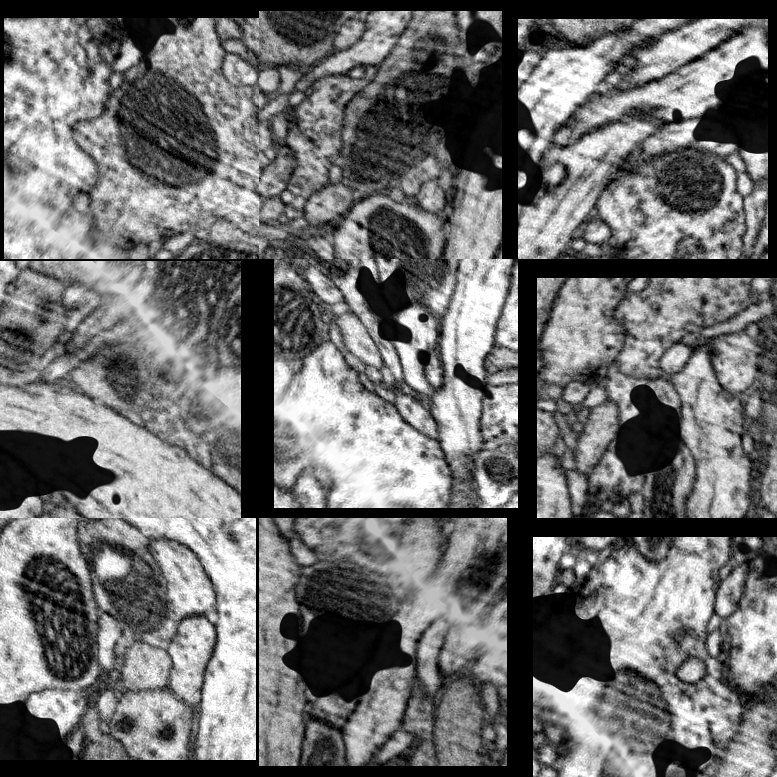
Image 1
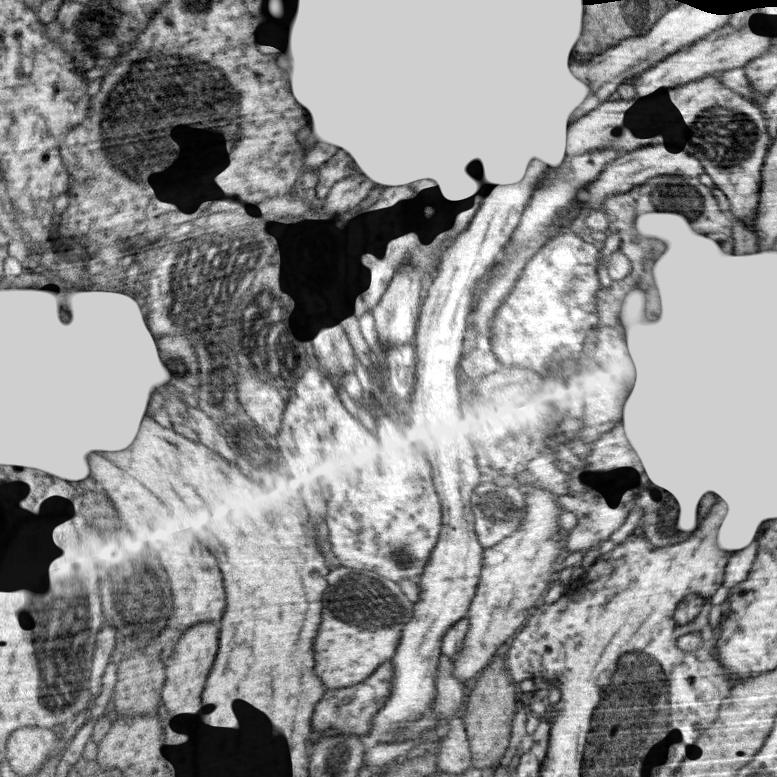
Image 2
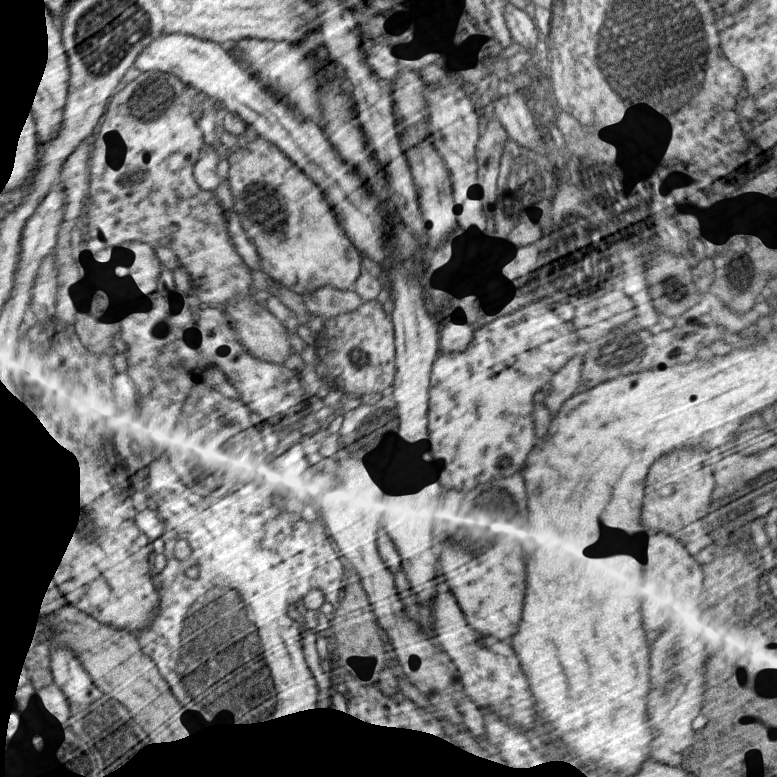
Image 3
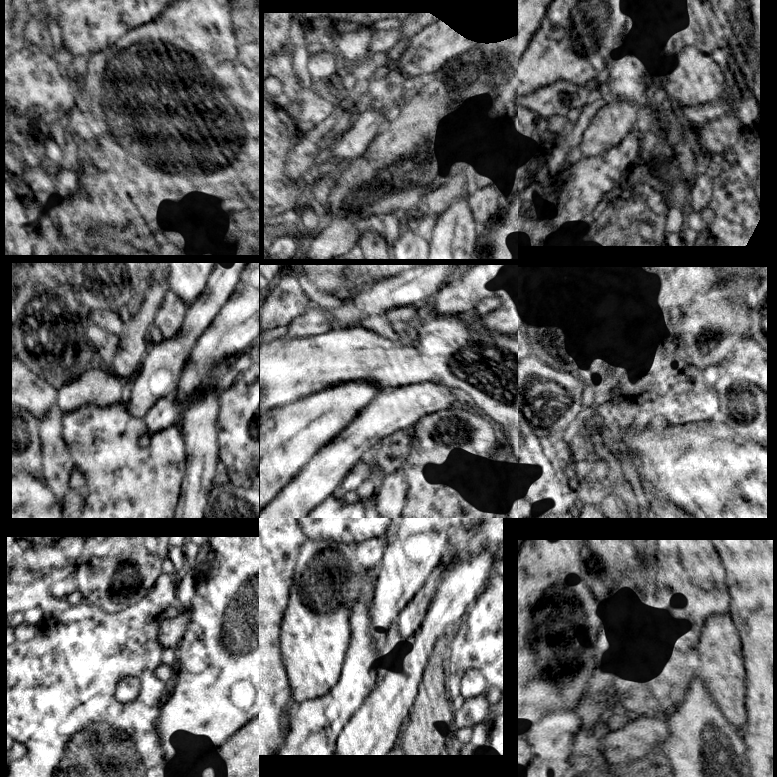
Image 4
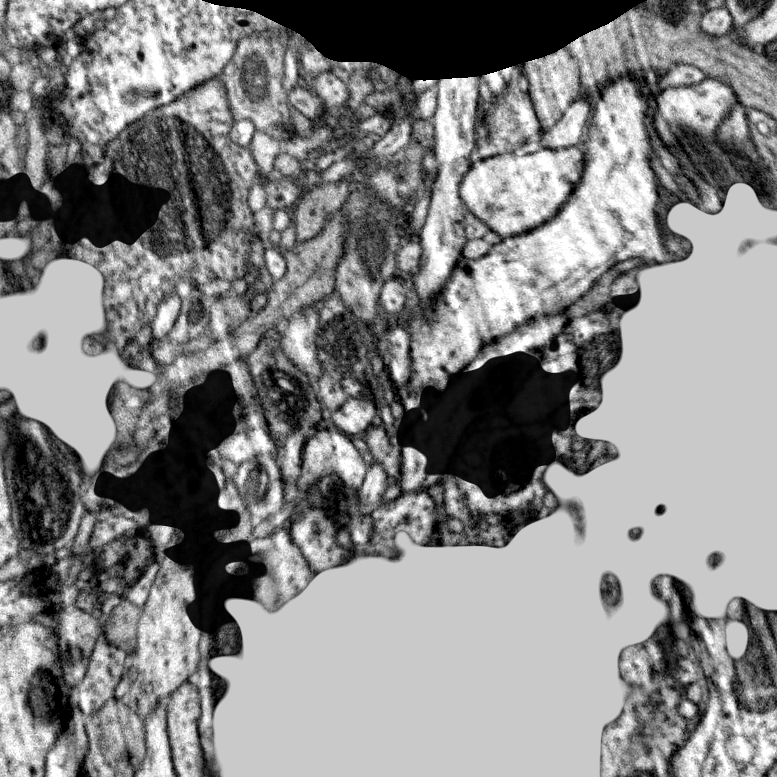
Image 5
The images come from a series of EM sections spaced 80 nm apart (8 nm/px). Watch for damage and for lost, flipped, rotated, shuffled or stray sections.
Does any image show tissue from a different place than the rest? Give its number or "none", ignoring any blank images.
none

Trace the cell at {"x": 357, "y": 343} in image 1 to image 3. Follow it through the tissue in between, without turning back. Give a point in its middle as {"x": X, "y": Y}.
{"x": 516, "y": 266}

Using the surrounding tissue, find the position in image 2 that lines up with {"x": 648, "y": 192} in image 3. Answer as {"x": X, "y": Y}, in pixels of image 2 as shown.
{"x": 182, "y": 267}

